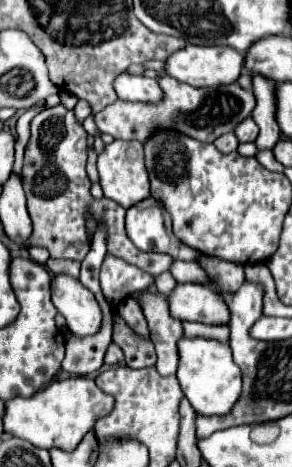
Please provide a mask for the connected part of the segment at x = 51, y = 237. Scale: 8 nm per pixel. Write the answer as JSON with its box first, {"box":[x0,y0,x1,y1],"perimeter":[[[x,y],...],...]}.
{"box":[25,104,173,276],"perimeter":[[[63,104],[45,108],[31,122],[31,138],[25,148],[25,194],[27,210],[33,220],[33,234],[27,240],[29,246],[43,246],[51,252],[51,258],[69,258],[81,262],[89,248],[91,238],[87,232],[87,214],[95,218],[95,224],[105,224],[107,230],[107,254],[125,260],[153,276],[167,272],[173,258],[159,252],[141,252],[125,234],[125,210],[111,200],[95,200],[89,192],[89,178],[85,172],[87,162],[87,132],[77,122],[75,136],[75,114]]]}

